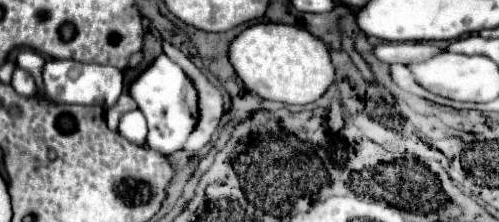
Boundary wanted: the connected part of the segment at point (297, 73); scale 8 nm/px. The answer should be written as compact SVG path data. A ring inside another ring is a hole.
M258 23L248 27L232 41L230 63L248 91L256 91L262 99L286 105L314 103L334 83L334 65L330 61L328 45L310 31L294 25ZM274 83L278 87L274 87Z

